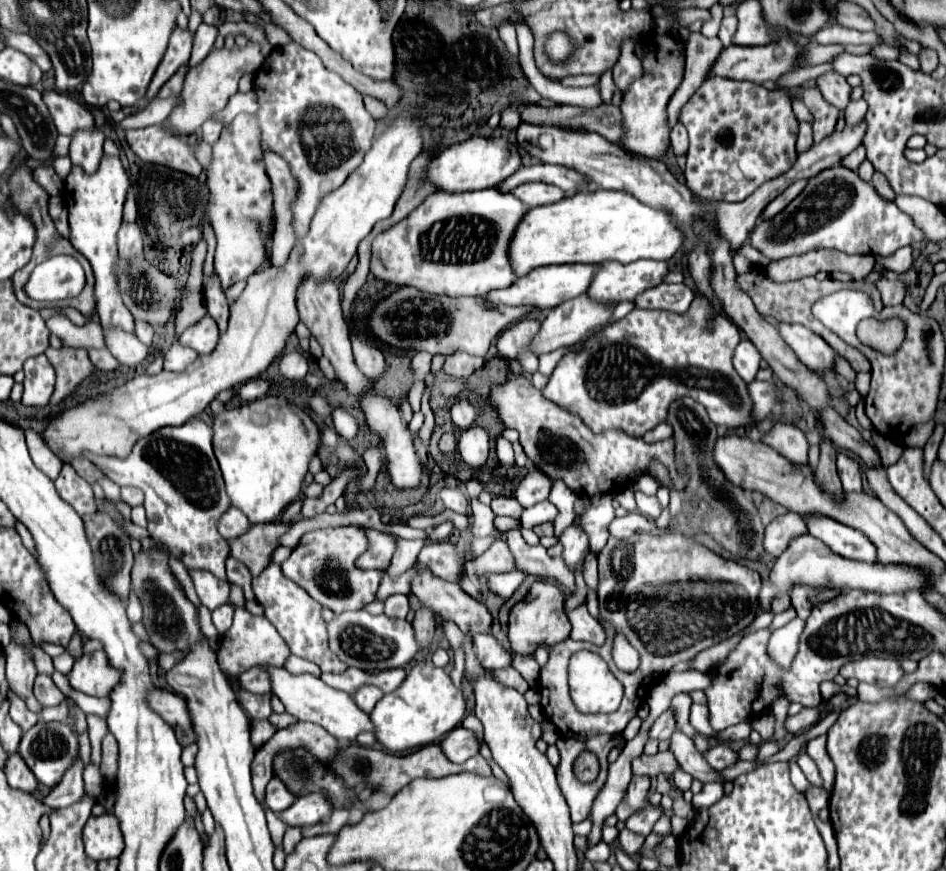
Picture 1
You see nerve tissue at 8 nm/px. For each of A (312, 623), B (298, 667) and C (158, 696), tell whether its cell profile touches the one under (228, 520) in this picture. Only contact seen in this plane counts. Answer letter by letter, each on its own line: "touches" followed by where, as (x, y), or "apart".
A: apart
B: apart
C: apart

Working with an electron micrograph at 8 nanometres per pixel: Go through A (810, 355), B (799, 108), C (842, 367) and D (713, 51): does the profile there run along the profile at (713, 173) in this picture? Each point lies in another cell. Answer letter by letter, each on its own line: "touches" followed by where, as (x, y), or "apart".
A: apart
B: touches (793, 113)
C: apart
D: touches (690, 97)

